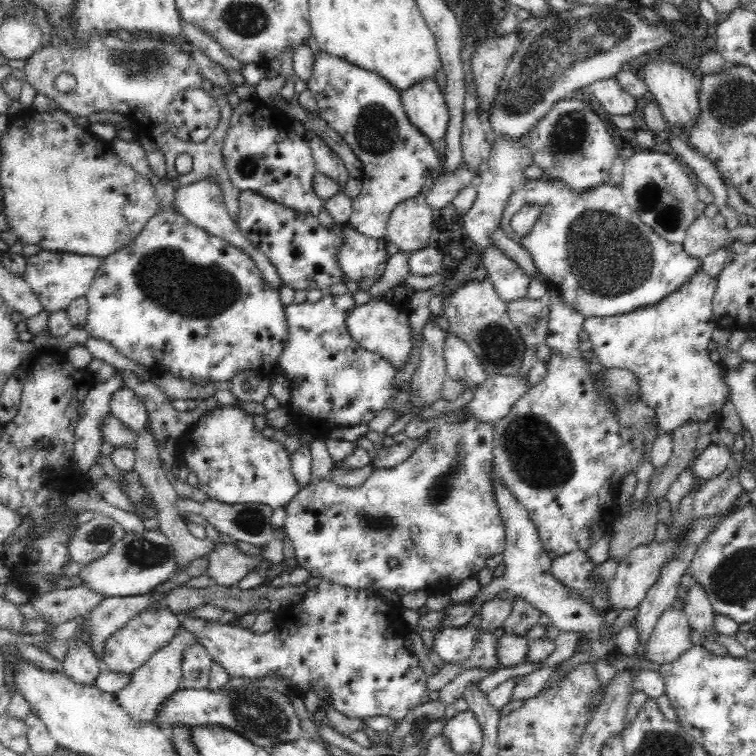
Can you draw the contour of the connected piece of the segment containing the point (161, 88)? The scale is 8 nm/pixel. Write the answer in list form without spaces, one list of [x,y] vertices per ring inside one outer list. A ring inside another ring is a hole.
[[[115,36],[92,37],[88,46],[80,44],[78,48],[69,46],[67,42],[64,42],[64,44],[56,42],[56,44],[44,48],[40,52],[37,51],[31,58],[28,58],[26,69],[23,72],[26,74],[26,81],[38,93],[54,99],[58,103],[58,107],[70,115],[86,116],[88,118],[90,115],[96,114],[96,112],[119,112],[130,118],[132,122],[138,124],[137,128],[144,132],[144,136],[154,141],[156,148],[163,153],[167,173],[176,176],[181,185],[188,186],[190,183],[200,180],[200,178],[206,178],[206,176],[215,178],[222,189],[227,211],[230,213],[232,221],[237,224],[239,217],[238,198],[241,190],[233,185],[230,175],[228,175],[223,153],[223,138],[230,126],[229,122],[233,107],[227,100],[225,90],[205,80],[191,56],[188,53],[181,52],[180,47],[178,45],[174,46],[172,40],[156,36],[134,36],[134,40],[130,44],[125,44]],[[62,72],[68,72],[68,74],[72,74],[76,79],[77,86],[70,94],[60,93],[55,88],[55,81]],[[193,87],[203,89],[207,94],[210,94],[216,100],[220,113],[220,120],[214,132],[204,142],[197,143],[184,142],[177,139],[172,133],[168,132],[165,125],[167,108],[174,99],[174,96],[182,92],[182,90]],[[181,154],[188,154],[192,157],[193,168],[187,174],[179,174],[176,170],[175,161]]]

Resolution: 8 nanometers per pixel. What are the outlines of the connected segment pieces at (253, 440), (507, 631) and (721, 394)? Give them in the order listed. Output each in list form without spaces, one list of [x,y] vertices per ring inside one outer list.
[[[220,406],[200,417],[192,430],[182,438],[184,446],[184,463],[188,470],[193,470],[198,477],[197,488],[208,495],[208,500],[216,500],[224,504],[266,504],[272,509],[286,507],[304,486],[294,478],[288,466],[288,454],[280,443],[266,439],[261,430],[256,429],[252,415],[241,407]]]
[[[521,596],[512,598],[512,608],[510,614],[506,616],[506,620],[502,623],[504,635],[518,636],[529,640],[529,634],[534,627],[540,625],[540,612],[536,607],[526,602]]]
[[[701,268],[696,270],[690,278],[686,278],[686,281],[678,290],[670,292],[668,296],[664,296],[660,302],[656,304],[650,304],[650,306],[644,306],[642,308],[632,310],[632,312],[627,312],[626,314],[619,314],[611,317],[585,317],[584,319],[584,331],[589,334],[589,340],[592,342],[594,354],[596,358],[602,364],[602,367],[607,369],[626,369],[632,371],[636,375],[636,385],[638,385],[638,397],[644,401],[644,405],[650,407],[654,411],[654,417],[656,417],[656,422],[658,430],[664,433],[672,434],[673,430],[676,430],[679,426],[682,426],[686,420],[697,420],[702,423],[710,417],[710,414],[716,413],[720,416],[720,409],[724,404],[724,401],[729,398],[728,387],[725,383],[726,380],[722,380],[720,377],[720,369],[718,369],[718,364],[712,362],[712,359],[708,357],[708,342],[712,338],[713,331],[717,328],[717,324],[712,316],[712,298],[714,290],[716,288],[715,277],[708,276]]]

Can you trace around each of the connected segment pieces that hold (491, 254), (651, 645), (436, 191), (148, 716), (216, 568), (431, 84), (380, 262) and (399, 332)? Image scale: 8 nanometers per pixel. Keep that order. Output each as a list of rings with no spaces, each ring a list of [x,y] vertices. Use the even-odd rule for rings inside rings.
[[[494,246],[479,250],[480,261],[486,269],[487,279],[492,283],[500,299],[508,303],[510,300],[527,296],[530,277],[517,262]]]
[[[668,607],[658,618],[654,632],[646,644],[645,659],[659,665],[676,660],[693,644],[688,619],[683,610]]]
[[[466,164],[456,170],[454,174],[442,173],[433,179],[433,186],[425,194],[425,201],[433,211],[442,210],[456,196],[456,193],[468,187],[472,178],[473,173],[466,167]]]
[[[180,627],[179,631],[174,636],[174,642],[164,646],[162,650],[158,650],[147,663],[144,663],[140,668],[137,668],[131,675],[131,681],[121,688],[115,698],[120,707],[128,713],[128,717],[132,721],[140,721],[152,723],[156,716],[156,708],[166,700],[170,694],[174,694],[174,690],[181,688],[182,669],[182,654],[188,645],[197,643],[195,635],[186,631],[184,627]]]
[[[220,543],[207,557],[210,561],[208,576],[215,585],[227,587],[240,583],[250,572],[256,572],[264,562],[261,555],[246,555],[228,543]]]
[[[434,76],[419,81],[401,93],[407,117],[430,142],[444,138],[448,124],[445,95]]]
[[[349,222],[340,225],[342,229],[342,246],[338,249],[338,267],[342,269],[344,277],[350,280],[361,281],[366,278],[380,280],[385,273],[385,268],[389,259],[386,251],[387,241],[384,238],[370,238],[360,234]]]
[[[384,297],[372,299],[362,306],[355,306],[351,312],[347,313],[344,323],[352,340],[370,352],[378,352],[398,369],[408,362],[410,353],[419,350],[419,340],[412,336],[409,315],[405,310],[387,302]]]

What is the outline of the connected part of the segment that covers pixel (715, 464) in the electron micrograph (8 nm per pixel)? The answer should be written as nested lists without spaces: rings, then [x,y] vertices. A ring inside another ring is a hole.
[[[710,444],[694,462],[693,470],[696,476],[700,476],[703,482],[710,480],[722,474],[732,456],[734,449],[730,449],[725,445]]]

